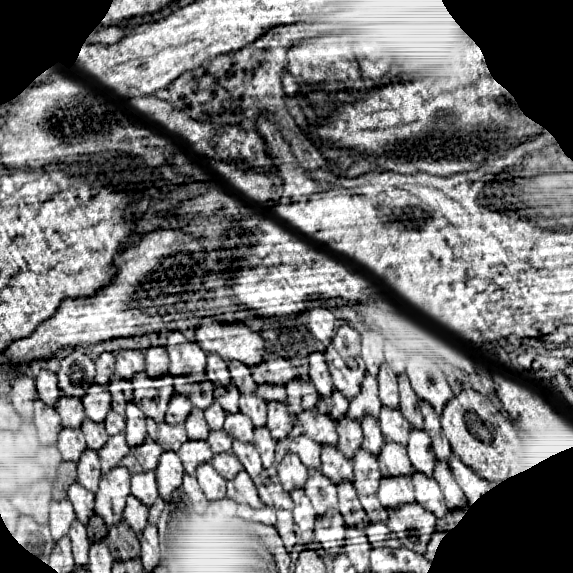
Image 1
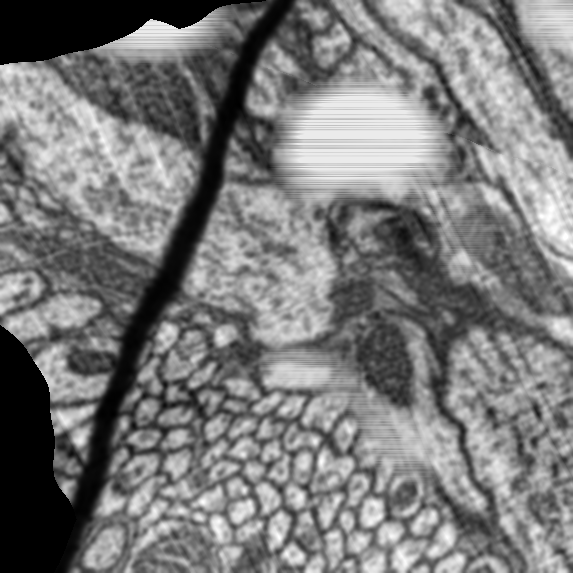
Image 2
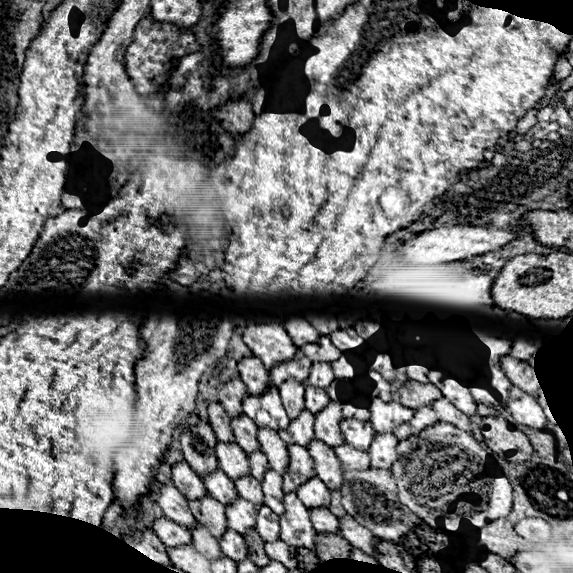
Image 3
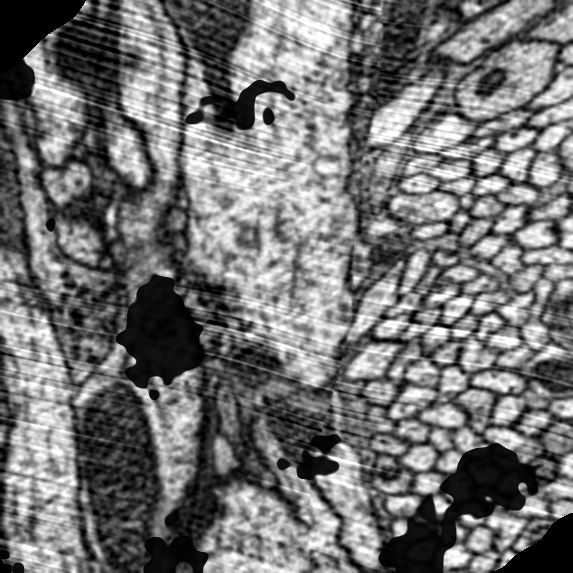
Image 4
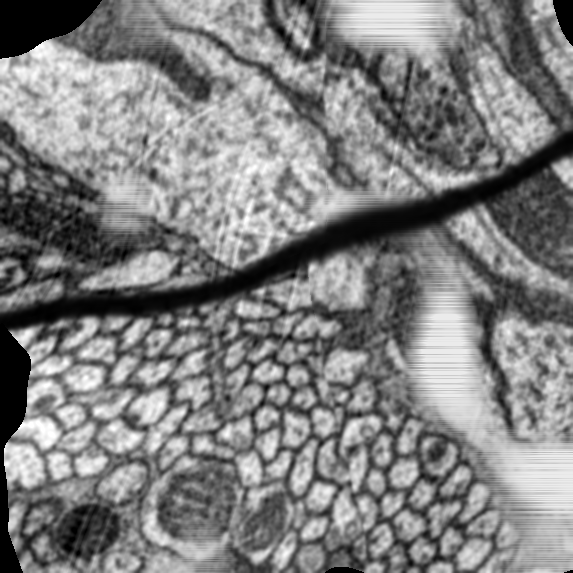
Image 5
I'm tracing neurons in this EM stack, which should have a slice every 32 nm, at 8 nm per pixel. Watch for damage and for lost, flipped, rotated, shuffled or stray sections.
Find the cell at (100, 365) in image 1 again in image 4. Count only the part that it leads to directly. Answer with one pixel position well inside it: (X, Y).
(390, 445)

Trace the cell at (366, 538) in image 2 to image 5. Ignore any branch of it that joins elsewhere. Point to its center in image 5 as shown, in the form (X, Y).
(391, 503)

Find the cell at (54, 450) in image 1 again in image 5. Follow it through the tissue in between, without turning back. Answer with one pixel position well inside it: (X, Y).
(421, 551)

